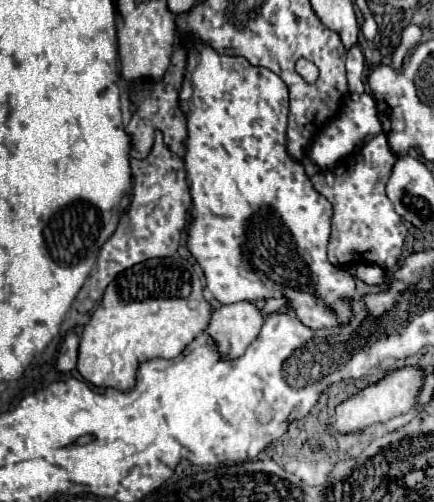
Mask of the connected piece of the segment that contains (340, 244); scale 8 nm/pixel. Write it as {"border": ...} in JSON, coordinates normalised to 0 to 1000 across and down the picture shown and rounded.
{"border":[[[866,267],[829,295],[829,303],[802,311],[770,339],[719,351],[719,371],[770,414],[765,466],[756,486],[756,522],[779,534],[806,534],[788,526],[871,526],[885,538],[903,538],[922,510],[935,474],[931,438],[912,426],[903,402],[889,390],[889,363],[899,355],[912,311],[894,295],[889,271]]]}

